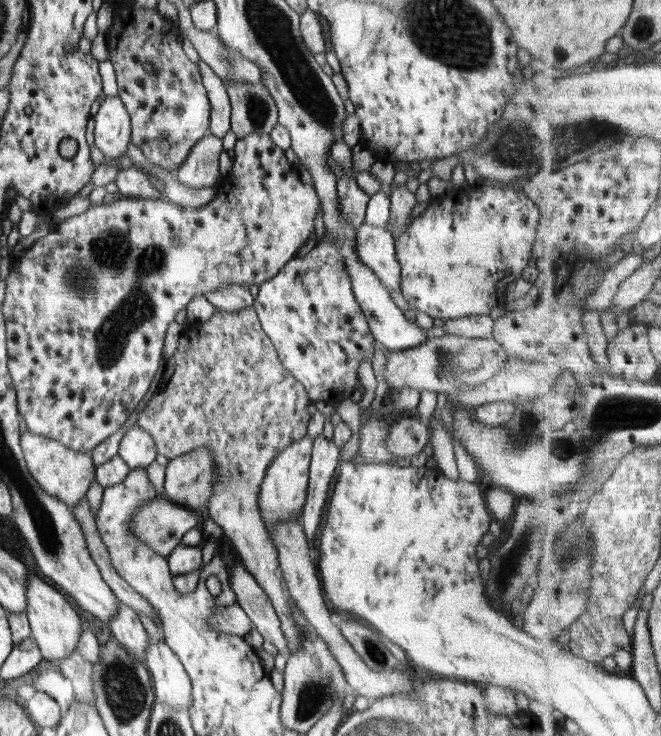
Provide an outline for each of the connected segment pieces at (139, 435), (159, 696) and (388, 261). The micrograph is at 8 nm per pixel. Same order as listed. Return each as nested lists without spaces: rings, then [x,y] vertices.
[[[132,426],[120,440],[118,454],[128,464],[130,471],[134,468],[146,468],[156,460],[157,448],[151,434]]]
[[[164,638],[146,648],[145,666],[154,684],[156,703],[189,710],[192,704],[191,680],[180,659]]]
[[[363,222],[356,232],[356,255],[376,274],[389,292],[401,291],[401,266],[395,253],[395,239],[386,226]]]

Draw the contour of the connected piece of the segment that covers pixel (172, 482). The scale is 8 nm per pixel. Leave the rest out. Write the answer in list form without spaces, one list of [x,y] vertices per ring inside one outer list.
[[[204,446],[169,459],[165,466],[164,498],[206,515],[216,475],[212,465],[212,454]]]

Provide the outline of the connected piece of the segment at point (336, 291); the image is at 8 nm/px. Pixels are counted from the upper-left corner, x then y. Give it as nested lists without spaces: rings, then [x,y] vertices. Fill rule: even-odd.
[[[326,234],[302,260],[288,261],[276,276],[259,285],[260,292],[253,302],[261,328],[277,351],[280,363],[304,385],[313,402],[350,396],[358,382],[360,363],[367,359],[371,361],[373,356],[375,338],[354,299],[349,276],[342,254]]]

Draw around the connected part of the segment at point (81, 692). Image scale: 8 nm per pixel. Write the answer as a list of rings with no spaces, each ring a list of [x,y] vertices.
[[[72,653],[68,658],[62,658],[58,664],[61,673],[71,680],[76,700],[95,704],[94,687],[92,687],[93,663],[82,655],[78,658]]]

